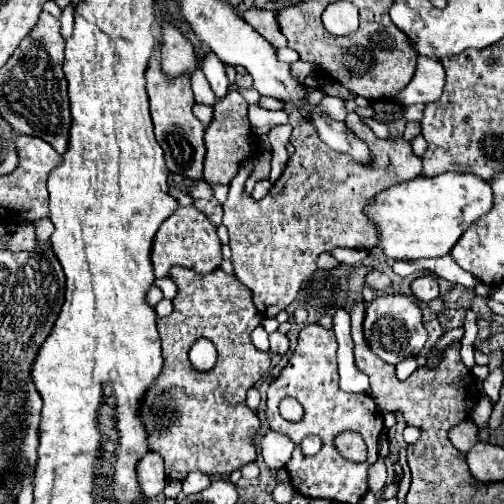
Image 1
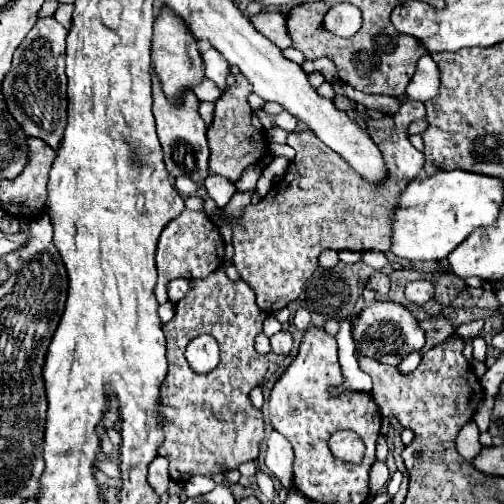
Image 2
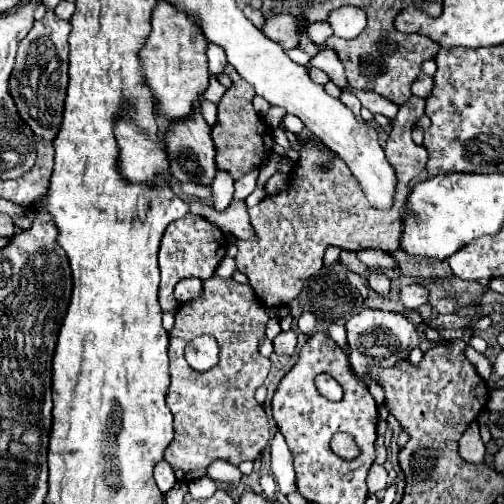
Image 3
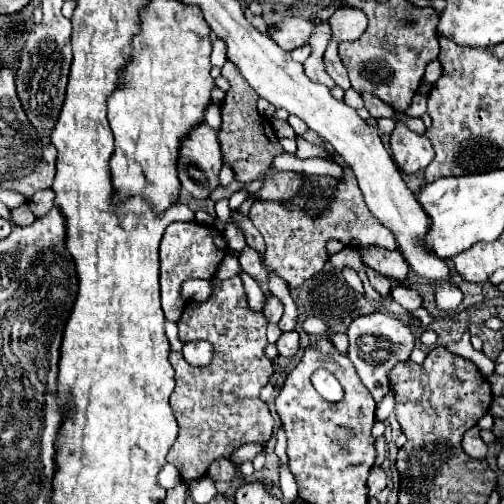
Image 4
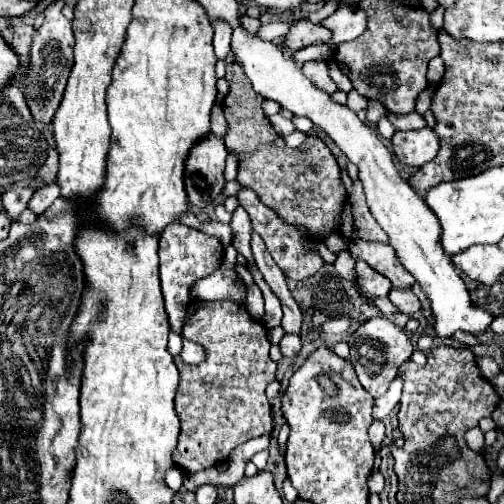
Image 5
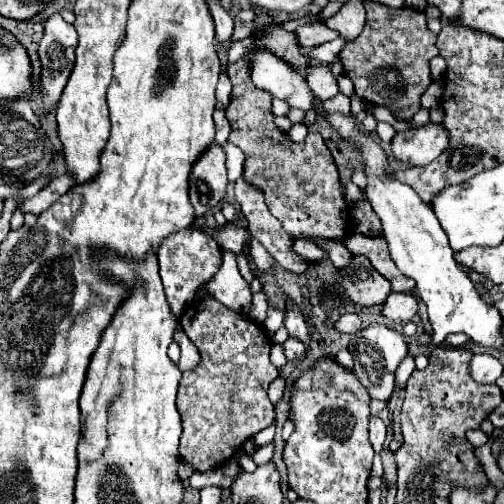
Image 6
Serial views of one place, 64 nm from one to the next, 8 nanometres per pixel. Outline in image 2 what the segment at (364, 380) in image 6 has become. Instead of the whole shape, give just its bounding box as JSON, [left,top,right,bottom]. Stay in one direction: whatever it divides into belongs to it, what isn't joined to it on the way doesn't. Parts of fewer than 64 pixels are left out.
[352,302,424,364]

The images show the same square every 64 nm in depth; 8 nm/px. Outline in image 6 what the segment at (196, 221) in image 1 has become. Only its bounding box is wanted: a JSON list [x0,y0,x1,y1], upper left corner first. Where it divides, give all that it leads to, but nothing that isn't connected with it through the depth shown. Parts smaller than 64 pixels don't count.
[158,228,222,372]

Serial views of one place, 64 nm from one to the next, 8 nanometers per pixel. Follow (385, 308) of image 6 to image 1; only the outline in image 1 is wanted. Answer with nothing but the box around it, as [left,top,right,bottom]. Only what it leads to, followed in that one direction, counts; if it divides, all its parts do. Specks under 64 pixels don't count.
[412,276,438,302]

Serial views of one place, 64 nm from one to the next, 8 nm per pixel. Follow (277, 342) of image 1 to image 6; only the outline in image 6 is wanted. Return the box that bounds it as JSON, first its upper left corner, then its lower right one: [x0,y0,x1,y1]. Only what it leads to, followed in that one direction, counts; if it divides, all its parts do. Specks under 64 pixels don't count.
[284,338,304,362]

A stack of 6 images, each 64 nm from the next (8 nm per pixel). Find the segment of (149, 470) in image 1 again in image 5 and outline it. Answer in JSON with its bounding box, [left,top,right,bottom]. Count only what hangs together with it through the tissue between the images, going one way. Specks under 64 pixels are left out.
[166,468,182,492]

